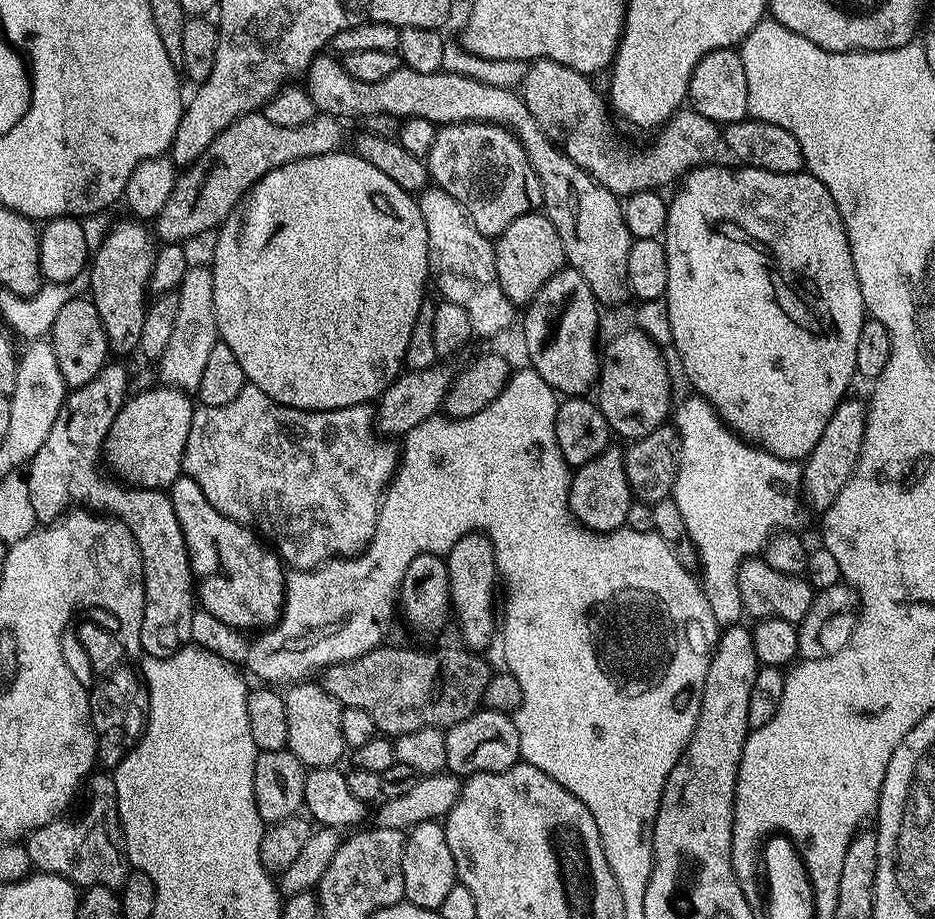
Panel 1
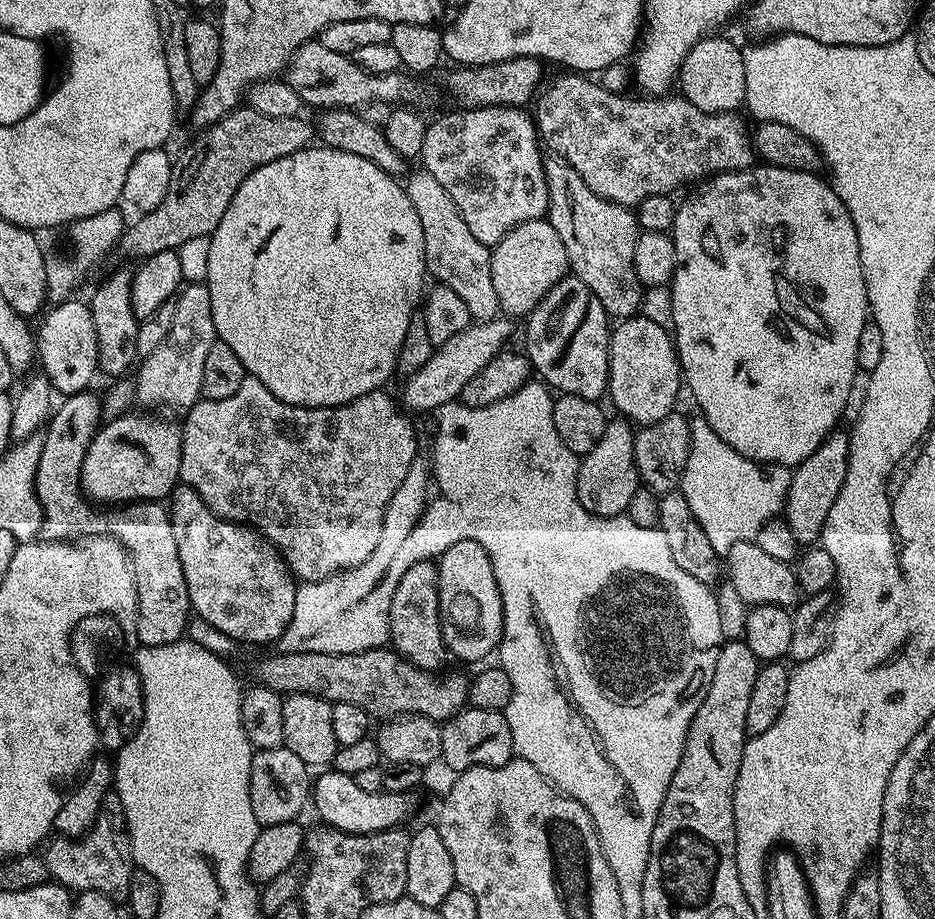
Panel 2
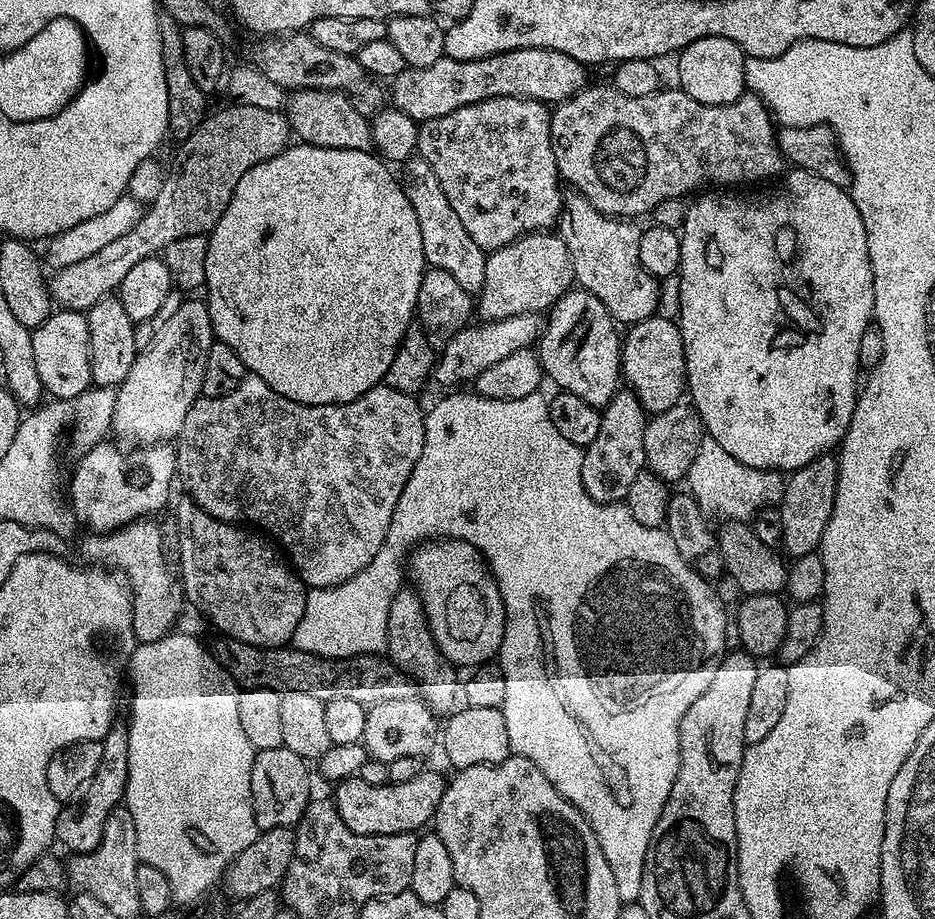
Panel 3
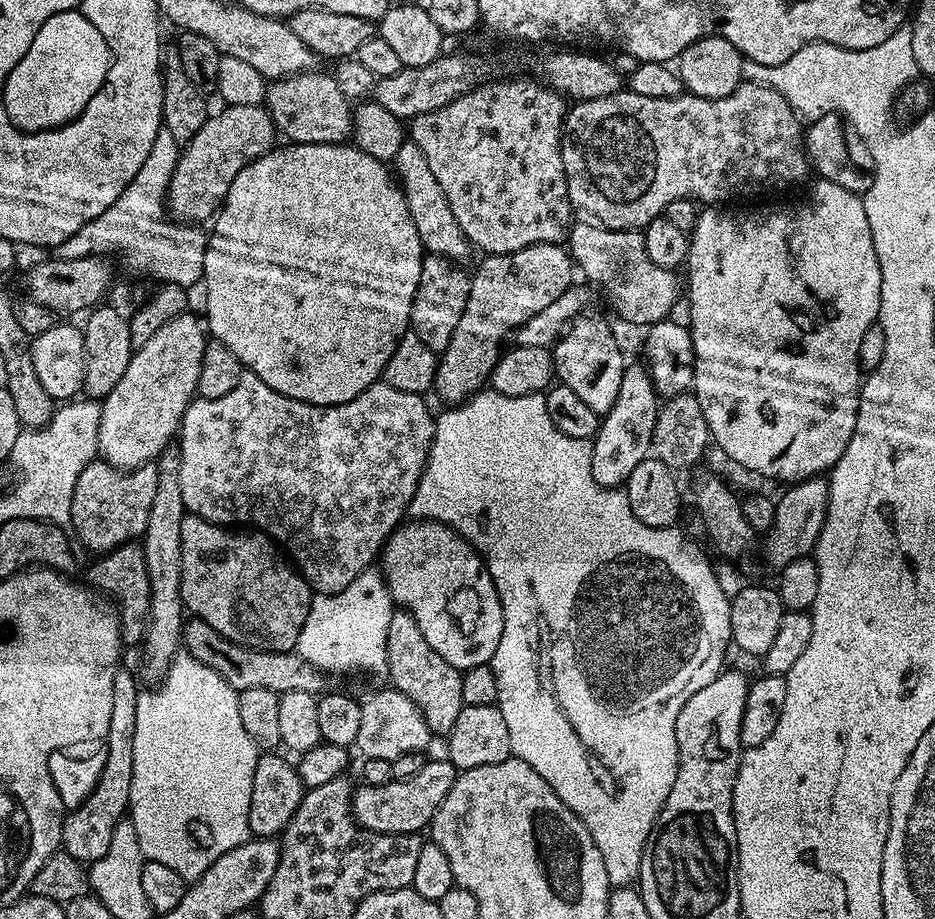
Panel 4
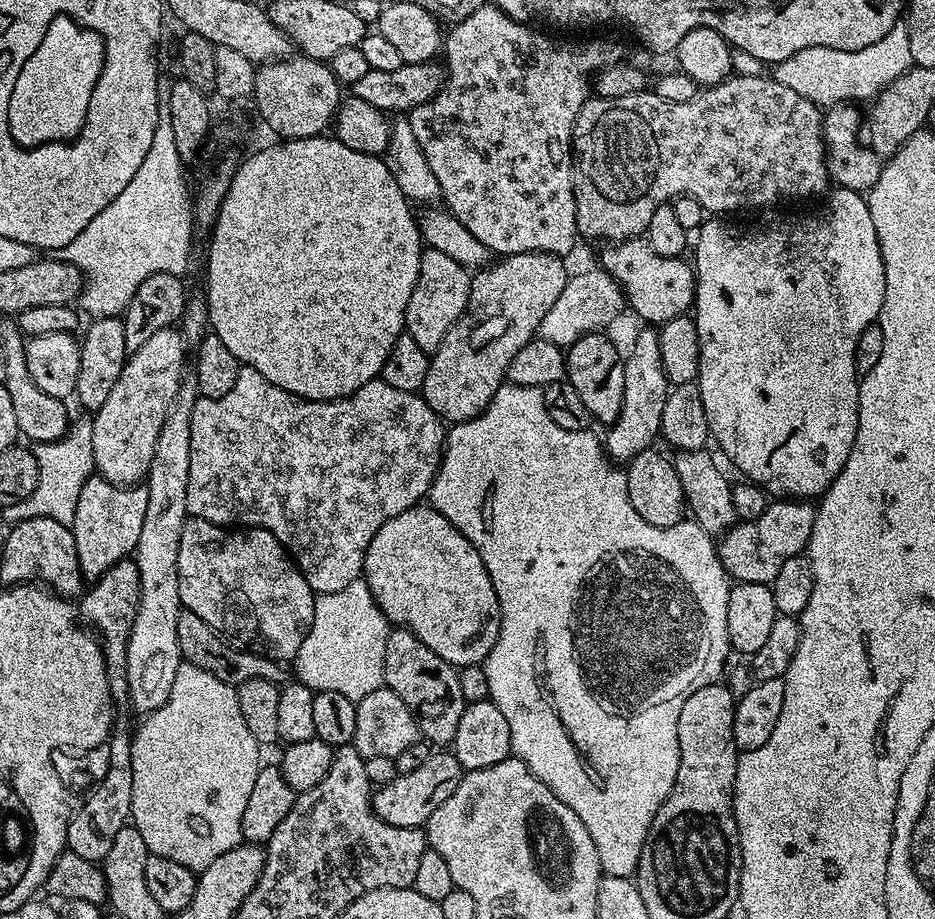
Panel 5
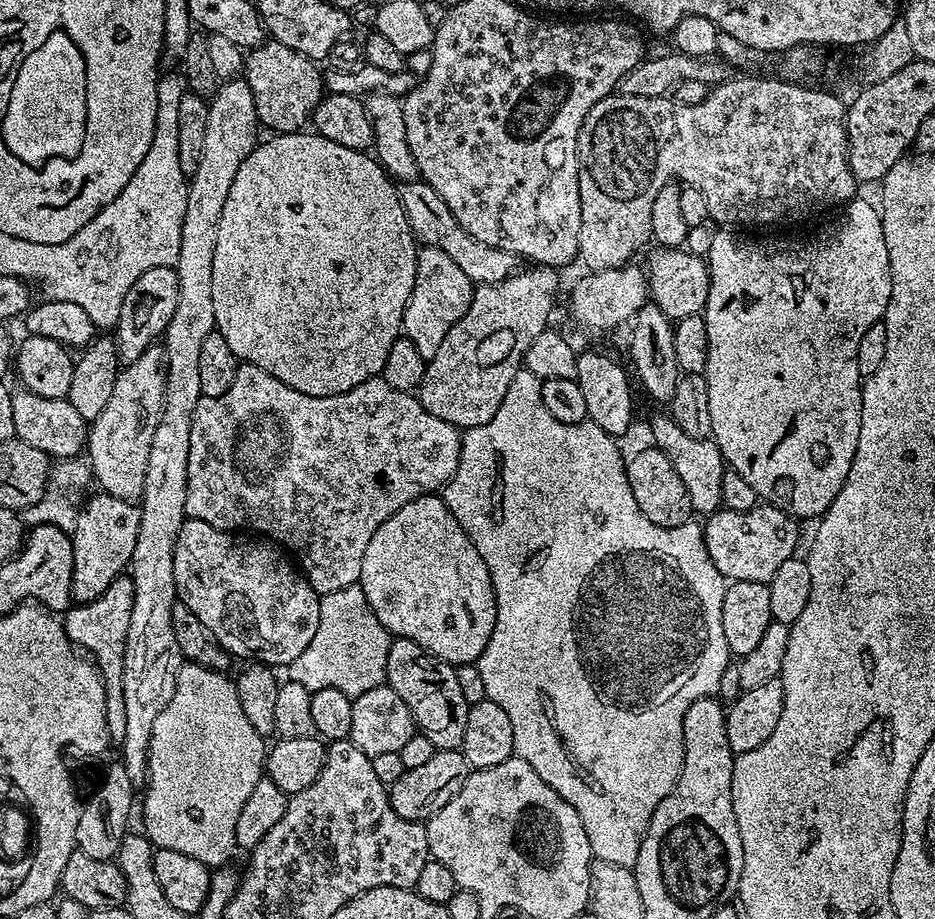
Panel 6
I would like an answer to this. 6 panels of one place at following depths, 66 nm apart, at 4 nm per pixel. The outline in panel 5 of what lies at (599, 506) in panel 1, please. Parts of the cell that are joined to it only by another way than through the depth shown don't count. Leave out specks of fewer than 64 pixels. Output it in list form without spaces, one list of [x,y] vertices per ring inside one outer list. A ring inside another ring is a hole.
[[[652,326],[645,327],[645,329],[645,332],[637,334],[632,349],[623,357],[622,410],[616,421],[607,429],[606,451],[609,457],[616,462],[632,460],[642,450],[653,447],[652,439],[660,436],[662,409],[666,407],[666,398],[670,391],[668,376],[664,373],[662,366],[662,350],[657,329]]]

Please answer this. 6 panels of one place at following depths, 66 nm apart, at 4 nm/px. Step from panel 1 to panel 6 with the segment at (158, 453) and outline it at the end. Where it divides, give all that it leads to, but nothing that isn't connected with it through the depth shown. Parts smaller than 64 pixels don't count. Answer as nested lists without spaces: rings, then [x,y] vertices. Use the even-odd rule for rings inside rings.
[[[103,490],[97,491],[97,496],[92,496],[88,501],[83,501],[82,507],[76,513],[76,525],[70,534],[72,537],[72,549],[74,550],[74,572],[72,574],[72,599],[76,604],[89,604],[94,602],[102,594],[102,590],[106,590],[106,586],[110,586],[110,582],[114,582],[114,578],[118,578],[132,563],[132,555],[134,554],[134,542],[138,542],[138,526],[140,525],[140,509],[131,500],[123,500],[122,498],[114,498]]]

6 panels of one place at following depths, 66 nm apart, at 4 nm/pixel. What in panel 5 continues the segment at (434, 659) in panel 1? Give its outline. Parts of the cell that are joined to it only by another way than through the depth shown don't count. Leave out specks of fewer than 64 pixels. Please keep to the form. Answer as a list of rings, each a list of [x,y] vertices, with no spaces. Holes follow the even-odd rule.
[[[181,607],[178,614],[178,650],[183,663],[198,666],[198,670],[206,670],[206,674],[214,674],[214,678],[233,686],[239,686],[242,682],[250,682],[250,678],[266,678],[268,682],[279,685],[283,685],[286,680],[285,665],[281,661],[272,660],[247,647],[237,646],[186,607]]]

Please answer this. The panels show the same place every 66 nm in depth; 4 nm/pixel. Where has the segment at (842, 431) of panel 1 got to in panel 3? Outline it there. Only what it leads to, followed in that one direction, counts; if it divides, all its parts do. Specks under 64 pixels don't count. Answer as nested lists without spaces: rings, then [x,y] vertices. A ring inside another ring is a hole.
[[[825,454],[814,458],[814,462],[802,466],[785,479],[784,494],[778,507],[782,514],[782,526],[784,527],[782,548],[789,552],[789,557],[795,558],[819,549],[822,534],[834,510],[834,494],[838,490],[839,469],[837,457]]]

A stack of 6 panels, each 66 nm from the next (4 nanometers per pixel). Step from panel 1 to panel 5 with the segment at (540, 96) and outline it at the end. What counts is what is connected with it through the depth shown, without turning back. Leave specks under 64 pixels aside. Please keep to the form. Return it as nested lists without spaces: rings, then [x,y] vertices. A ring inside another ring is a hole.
[[[733,74],[720,84],[705,87],[691,102],[666,102],[656,96],[655,91],[645,90],[632,92],[622,98],[605,100],[589,98],[576,119],[572,131],[572,154],[574,167],[572,181],[574,182],[574,198],[576,199],[576,230],[581,237],[589,236],[592,240],[603,242],[619,242],[640,238],[647,233],[650,218],[654,218],[654,210],[660,204],[667,204],[673,198],[684,195],[696,198],[704,210],[710,214],[728,214],[736,210],[750,208],[770,208],[782,202],[792,200],[808,200],[811,196],[823,197],[830,188],[826,145],[824,143],[824,116],[813,100],[808,100],[798,90],[790,90],[782,82],[774,78],[768,80],[764,76],[739,76]]]

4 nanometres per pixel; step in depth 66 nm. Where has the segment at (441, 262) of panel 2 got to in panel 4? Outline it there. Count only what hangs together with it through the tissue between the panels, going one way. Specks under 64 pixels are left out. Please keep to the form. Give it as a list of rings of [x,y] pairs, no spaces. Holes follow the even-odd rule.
[[[410,138],[405,139],[404,145],[398,150],[394,161],[394,176],[406,198],[410,218],[414,218],[414,226],[425,253],[464,262],[470,251],[468,239],[458,226],[458,218],[454,218],[454,210],[450,210],[450,202],[446,202],[446,194],[442,194],[442,186],[438,186],[438,178],[434,178],[426,162],[426,154],[422,154],[422,150]]]

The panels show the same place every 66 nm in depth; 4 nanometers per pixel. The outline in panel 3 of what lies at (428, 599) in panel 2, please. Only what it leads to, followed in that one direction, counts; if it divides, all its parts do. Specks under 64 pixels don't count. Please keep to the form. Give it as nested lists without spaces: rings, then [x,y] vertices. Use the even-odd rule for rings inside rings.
[[[404,586],[394,594],[390,602],[390,618],[386,618],[386,634],[388,635],[387,659],[391,660],[412,681],[424,705],[436,717],[453,716],[465,707],[461,673],[457,665],[450,663],[442,654],[438,642],[432,637],[432,631],[428,625],[428,614],[424,610],[419,592]]]

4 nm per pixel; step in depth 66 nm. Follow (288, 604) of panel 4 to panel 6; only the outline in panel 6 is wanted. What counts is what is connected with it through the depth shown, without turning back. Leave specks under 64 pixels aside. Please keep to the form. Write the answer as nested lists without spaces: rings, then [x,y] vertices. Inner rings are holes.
[[[185,519],[182,529],[176,535],[175,552],[174,552],[174,578],[177,599],[189,607],[198,619],[220,645],[233,657],[257,658],[259,663],[264,663],[269,666],[287,666],[294,662],[294,658],[298,658],[298,654],[302,654],[302,650],[306,650],[306,646],[310,646],[310,641],[314,638],[314,633],[318,630],[318,618],[320,617],[320,598],[321,593],[316,592],[310,586],[310,582],[304,576],[304,573],[299,571],[297,565],[275,543],[260,542],[264,544],[252,544],[250,542],[242,542],[235,540],[237,537],[233,533],[223,531],[220,528],[211,526],[210,523],[204,522],[202,519]]]

